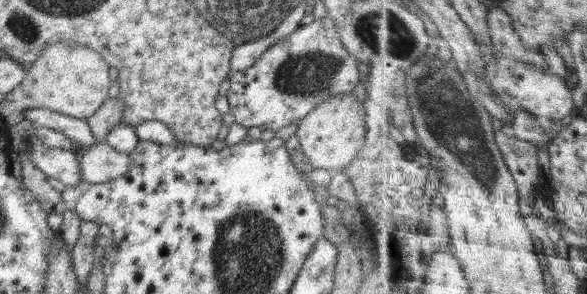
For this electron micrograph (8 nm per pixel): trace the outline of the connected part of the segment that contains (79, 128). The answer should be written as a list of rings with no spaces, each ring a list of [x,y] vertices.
[[[30,108],[22,113],[23,118],[68,136],[79,148],[88,148],[96,143],[96,136],[86,119],[73,118],[48,108]]]

